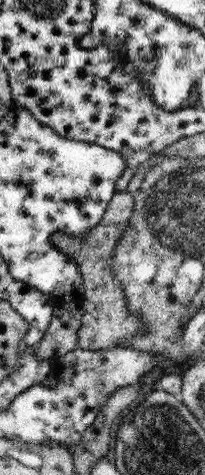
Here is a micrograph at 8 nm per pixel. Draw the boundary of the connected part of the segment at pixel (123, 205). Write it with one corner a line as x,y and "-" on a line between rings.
126,190
118,191
108,201
101,220
87,234
71,236
71,234
54,232
54,236
50,236
52,246
62,250
62,253
66,254
70,261
76,262
81,278
83,294
80,299
83,304
83,315
78,329
77,349
86,351
111,349
120,343
132,341
134,336
146,334
146,327
140,321
140,315
128,311
122,286
118,280
113,278
110,267
114,248
129,226
132,210
132,194

